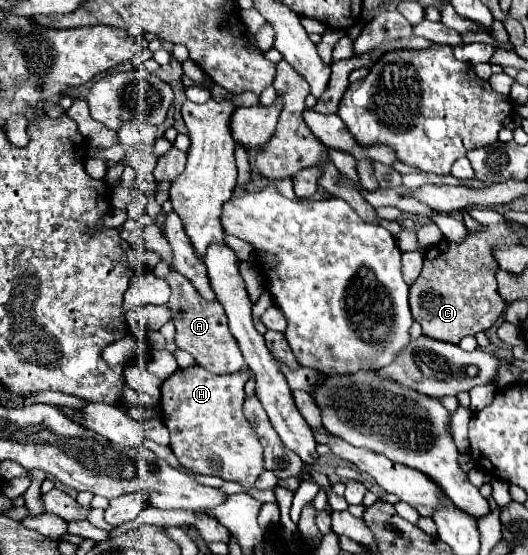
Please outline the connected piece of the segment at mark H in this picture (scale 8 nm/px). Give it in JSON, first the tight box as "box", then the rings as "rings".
{"box":[160,365,264,491],"rings":[[[198,365],[178,369],[162,383],[160,399],[164,425],[168,421],[170,447],[178,463],[196,475],[214,475],[224,481],[236,481],[246,491],[254,487],[254,481],[264,471],[262,445],[242,415],[244,385],[248,379],[250,369],[246,365],[238,373],[222,377],[216,377]]]}

